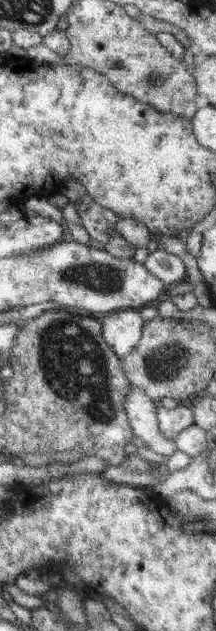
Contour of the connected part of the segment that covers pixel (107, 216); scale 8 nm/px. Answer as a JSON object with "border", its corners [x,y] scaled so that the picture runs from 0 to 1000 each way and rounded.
{"border":[[[389,304],[384,311],[343,320],[343,325],[380,349],[375,358],[398,363],[407,372],[454,384],[500,385],[491,366],[500,363],[537,365],[537,352],[551,349],[537,338],[444,323],[403,304]]]}

